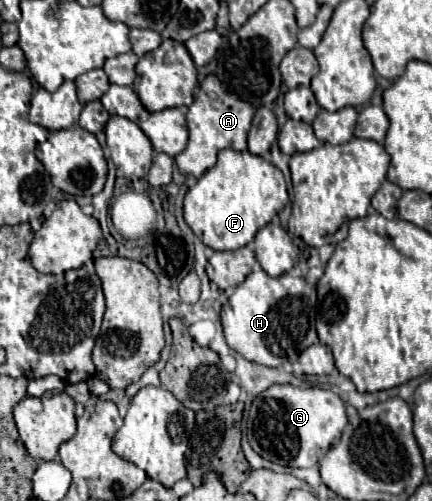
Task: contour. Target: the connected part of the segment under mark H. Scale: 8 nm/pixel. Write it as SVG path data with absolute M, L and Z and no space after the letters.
M257 262L221 309L225 340L239 356L263 366L281 366L285 358L295 362L301 350L319 342L315 332L315 306L317 290L313 284L293 274L273 278Z

